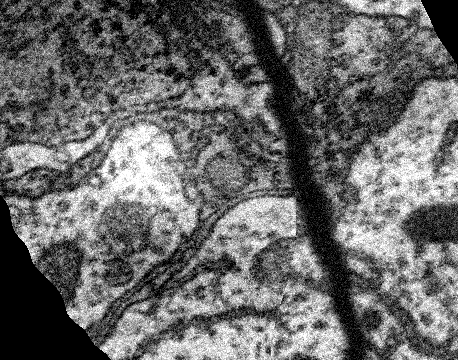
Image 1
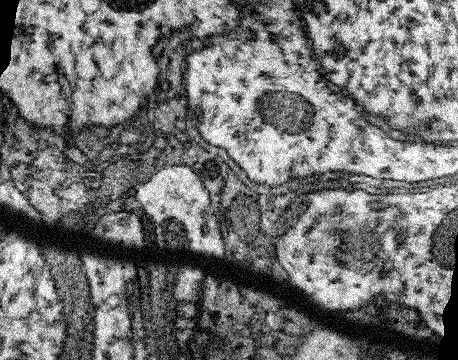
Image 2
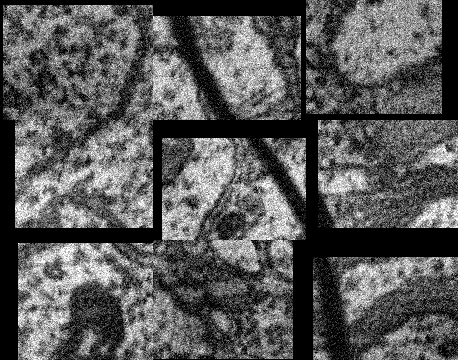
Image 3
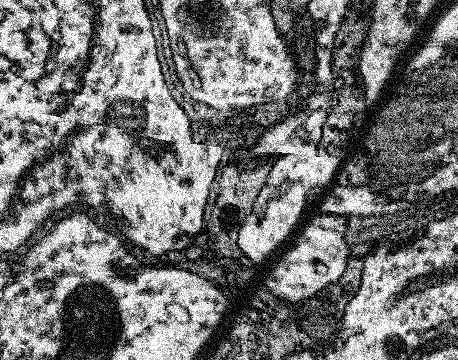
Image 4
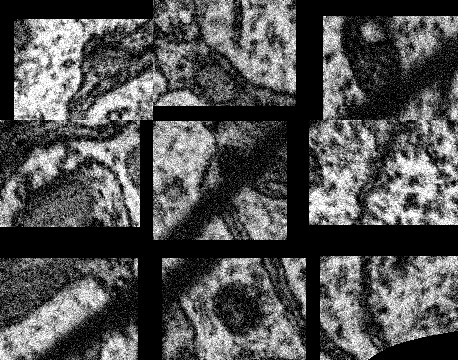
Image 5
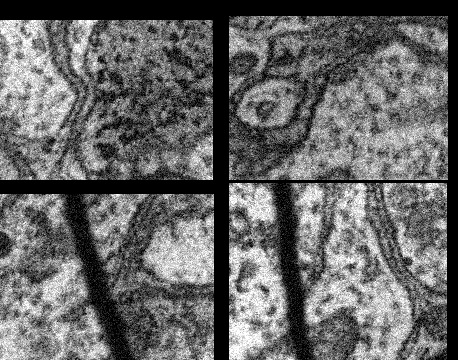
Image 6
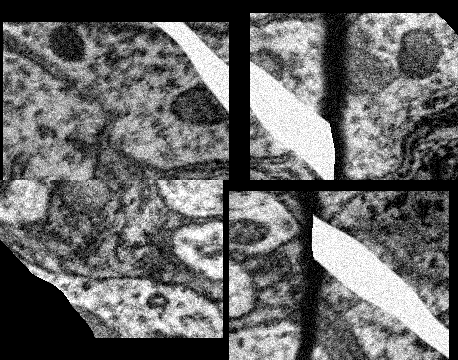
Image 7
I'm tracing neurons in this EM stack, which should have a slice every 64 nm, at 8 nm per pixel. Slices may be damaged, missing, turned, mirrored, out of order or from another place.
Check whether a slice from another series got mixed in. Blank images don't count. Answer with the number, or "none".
none

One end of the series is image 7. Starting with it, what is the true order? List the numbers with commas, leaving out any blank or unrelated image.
7, 6, 1, 2, 3, 4, 5

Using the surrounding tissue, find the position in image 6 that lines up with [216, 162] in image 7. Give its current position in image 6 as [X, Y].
[141, 208]

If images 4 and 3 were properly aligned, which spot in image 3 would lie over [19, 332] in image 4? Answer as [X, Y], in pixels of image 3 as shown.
[33, 321]

